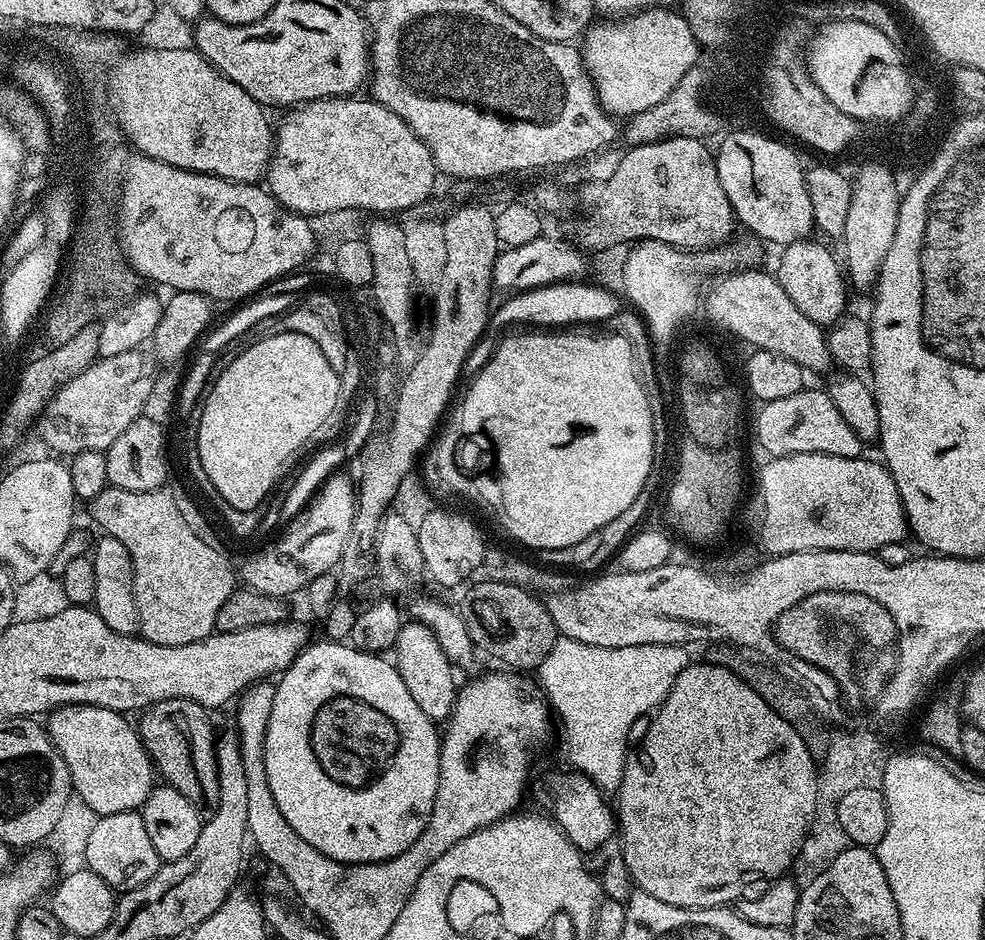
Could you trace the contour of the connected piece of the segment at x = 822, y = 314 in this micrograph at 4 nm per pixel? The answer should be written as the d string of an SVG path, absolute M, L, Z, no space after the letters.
M816 238L799 240L793 244L783 245L780 265L774 268L774 275L779 280L782 290L790 294L790 302L821 326L831 326L845 315L848 304L846 276L842 271L839 259L832 257L832 252L824 244L819 244Z

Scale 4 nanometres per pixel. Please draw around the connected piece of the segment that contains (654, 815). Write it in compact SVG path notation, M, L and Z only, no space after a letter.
M689 662L685 666L682 674L678 674L674 686L670 686L670 694L666 694L666 698L661 702L660 707L655 709L654 715L647 724L648 729L645 730L640 745L637 748L635 745L625 759L622 782L618 789L618 797L620 796L618 840L620 838L624 843L622 857L629 868L633 885L639 891L658 898L658 902L666 902L670 906L719 908L739 901L742 896L740 891L743 890L744 884L750 883L751 880L771 882L783 877L796 861L796 855L802 850L802 842L812 825L820 795L816 764L812 761L806 742L802 742L794 726L790 726L790 722L782 719L738 674L732 673L722 665L705 662L698 662L698 664Z

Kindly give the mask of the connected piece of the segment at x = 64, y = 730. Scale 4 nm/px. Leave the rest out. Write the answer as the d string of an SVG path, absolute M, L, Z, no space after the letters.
M67 704L46 716L48 737L68 767L75 795L97 817L143 809L154 787L154 765L127 715L102 706Z

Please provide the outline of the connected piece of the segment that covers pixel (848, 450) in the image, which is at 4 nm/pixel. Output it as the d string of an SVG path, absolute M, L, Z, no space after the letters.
M805 390L790 394L790 398L778 398L761 407L756 420L756 440L768 451L769 457L789 456L803 452L821 452L835 456L858 456L862 452L862 441L850 428L846 418L838 414L838 406L828 397L827 391Z

